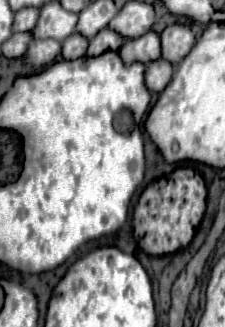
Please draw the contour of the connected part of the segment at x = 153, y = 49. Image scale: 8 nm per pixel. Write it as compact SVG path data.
M150 30L140 38L126 40L118 54L126 64L134 64L134 62L146 64L146 62L158 60L160 58L160 36Z

